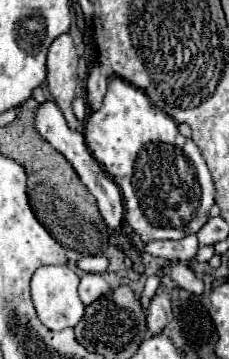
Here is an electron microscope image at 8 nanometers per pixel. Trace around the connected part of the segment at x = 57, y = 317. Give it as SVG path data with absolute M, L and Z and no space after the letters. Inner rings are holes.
M44 265L36 269L30 281L30 295L38 319L52 331L60 331L66 327L74 327L80 317L84 317L84 303L78 297L78 281L80 277L66 265Z

